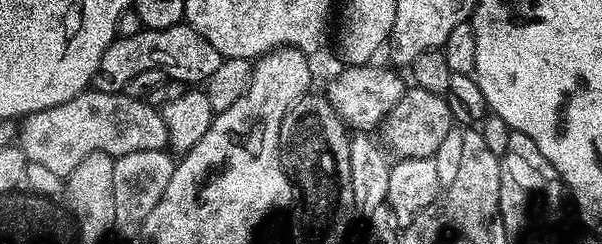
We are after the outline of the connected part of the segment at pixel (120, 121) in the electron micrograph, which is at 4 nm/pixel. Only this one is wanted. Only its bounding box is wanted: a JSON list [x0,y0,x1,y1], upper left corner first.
[17,91,169,178]

